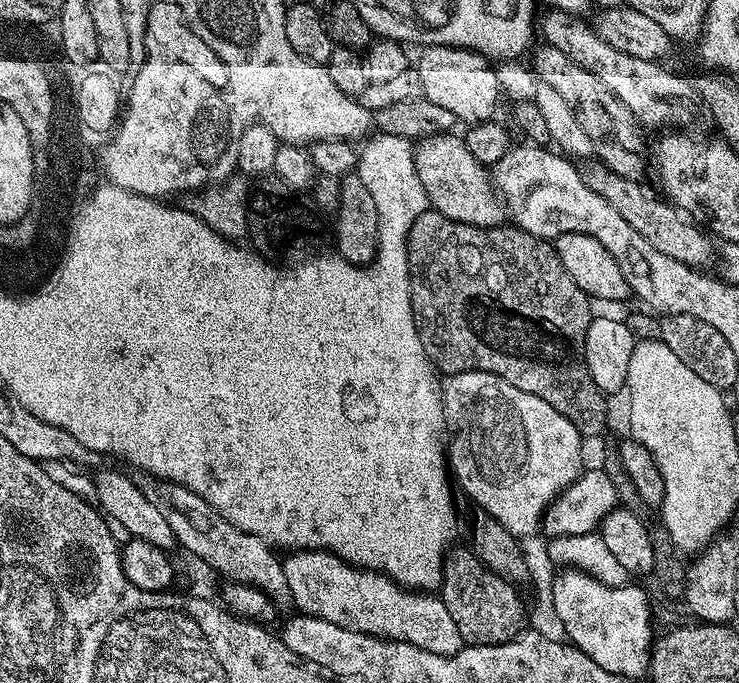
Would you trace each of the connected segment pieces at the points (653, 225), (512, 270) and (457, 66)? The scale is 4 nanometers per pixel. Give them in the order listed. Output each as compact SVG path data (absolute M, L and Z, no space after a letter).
M599 170L600 172L583 173L584 181L594 190L594 194L602 194L654 250L662 250L666 258L674 258L674 262L682 262L686 266L697 270L703 269L704 264L712 260L712 244L709 233L703 227L697 226L691 219L685 218L680 209L669 204L665 199L650 196L640 180L628 180L624 176L617 176L614 172Z
M435 210L423 212L414 222L414 226L410 226L408 231L408 272L412 276L410 278L410 302L412 303L412 313L414 314L414 322L416 329L420 335L422 346L426 350L426 354L431 358L433 365L441 373L448 376L456 376L460 372L489 372L498 378L502 378L506 382L510 382L510 386L518 386L518 390L526 390L526 394L538 394L538 398L542 398L546 402L550 402L550 406L554 406L554 410L558 410L558 414L562 414L566 418L570 418L570 422L574 422L574 426L579 430L581 437L589 438L588 436L596 436L608 424L608 404L606 401L606 393L597 386L594 378L590 378L590 370L584 361L584 343L586 342L586 330L590 330L590 322L594 319L593 301L580 289L578 282L574 282L574 278L570 278L570 274L566 274L566 266L562 266L562 258L558 258L555 247L549 241L538 238L529 232L523 232L515 226L501 226L499 228L479 228L478 226L470 226L466 222L454 222L454 218L446 218L446 214Z
M429 44L418 61L422 78L423 99L435 102L454 114L457 121L471 126L497 115L496 107L502 101L502 91L493 61L469 48L451 48L449 44Z

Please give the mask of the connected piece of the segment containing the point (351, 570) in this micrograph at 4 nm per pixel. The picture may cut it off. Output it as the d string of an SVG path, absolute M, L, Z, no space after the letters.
M319 548L293 551L283 557L282 563L292 604L300 607L297 609L303 615L322 618L326 622L334 622L334 626L346 626L346 630L370 634L383 640L410 642L430 654L453 656L458 649L465 647L462 634L458 634L458 626L454 626L454 618L450 618L450 610L446 610L439 595L429 594L424 590L412 591L401 588L382 572L356 568L333 552L326 552Z

